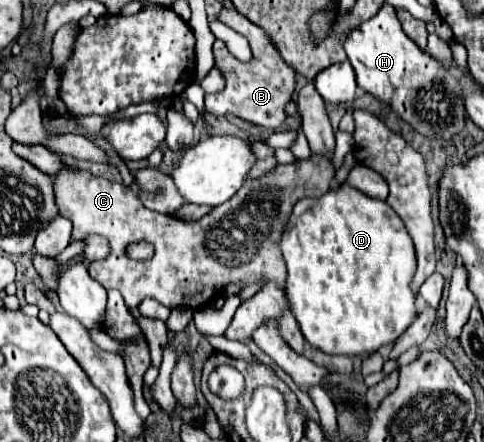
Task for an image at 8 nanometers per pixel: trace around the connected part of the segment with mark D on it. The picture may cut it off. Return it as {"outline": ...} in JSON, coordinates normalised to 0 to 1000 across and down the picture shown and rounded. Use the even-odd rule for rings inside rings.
{"outline":[[[719,414],[682,428],[661,450],[632,446],[607,464],[574,559],[595,609],[587,658],[599,681],[599,704],[645,785],[686,803],[781,794],[789,781],[814,776],[855,726],[860,672],[847,654],[847,631],[860,613],[855,554],[831,495],[798,455],[769,450]]]}

